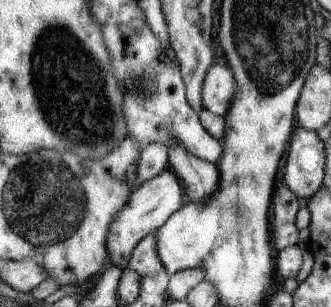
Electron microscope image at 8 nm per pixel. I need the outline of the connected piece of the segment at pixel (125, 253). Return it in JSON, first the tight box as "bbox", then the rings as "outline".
{"bbox":[108,168,187,269],"outline":[[[171,168],[163,170],[154,178],[143,182],[133,189],[132,198],[127,206],[118,214],[118,219],[110,228],[108,236],[108,250],[111,263],[117,268],[124,269],[130,263],[133,251],[138,243],[156,232],[166,224],[167,220],[175,214],[187,201],[185,189],[180,178]]]}

